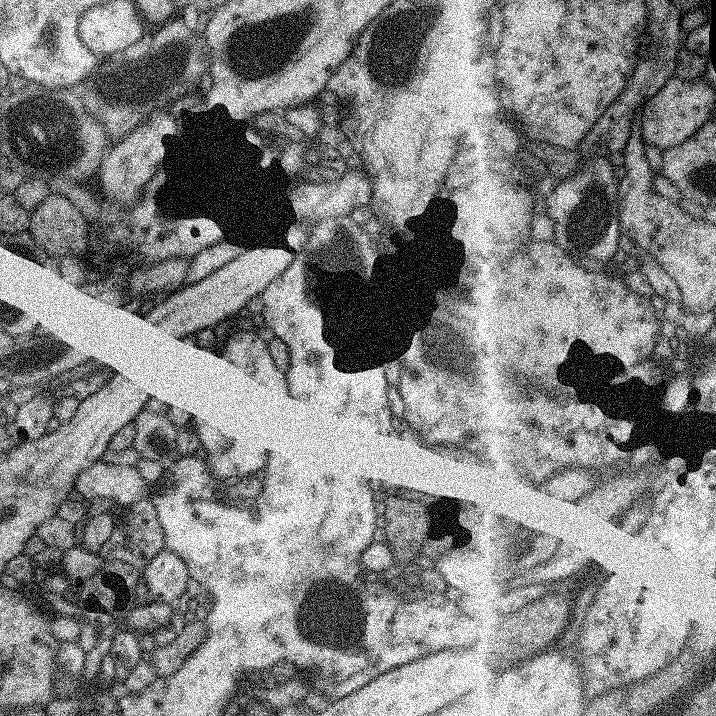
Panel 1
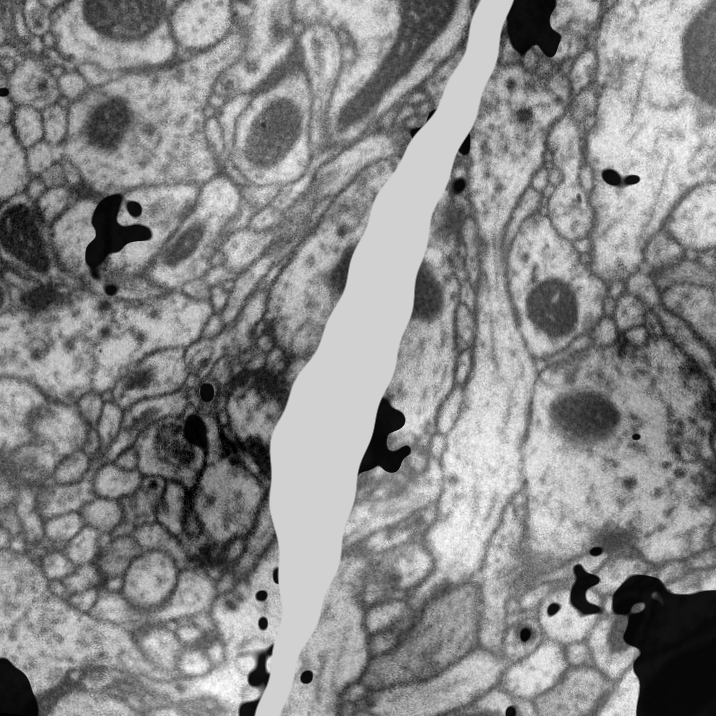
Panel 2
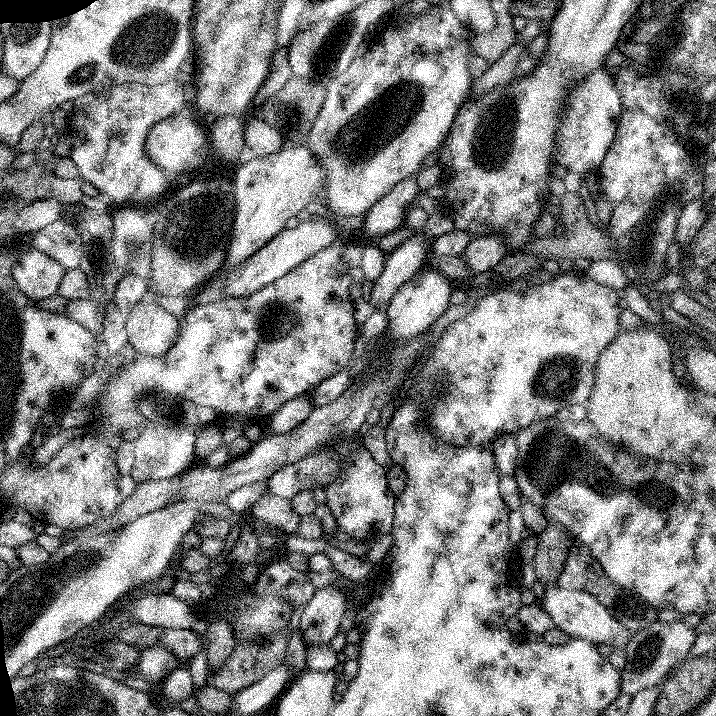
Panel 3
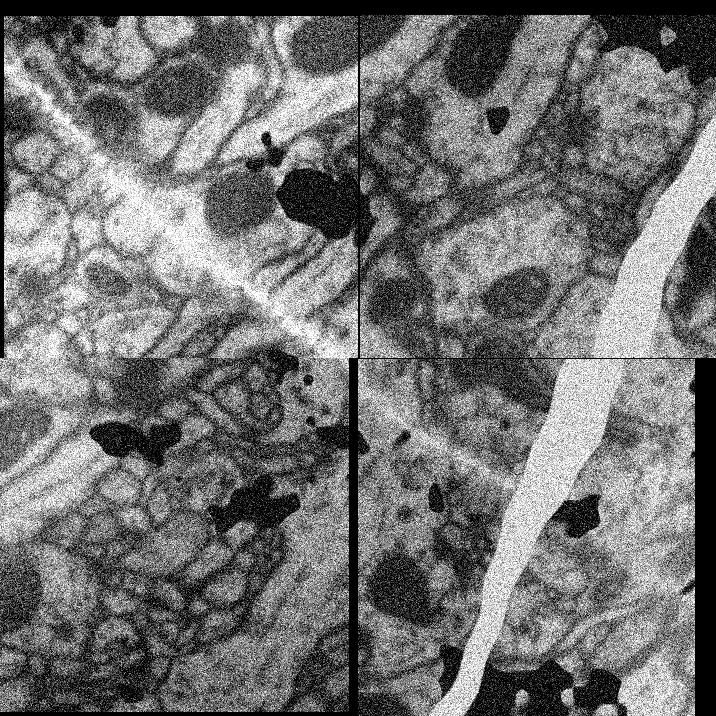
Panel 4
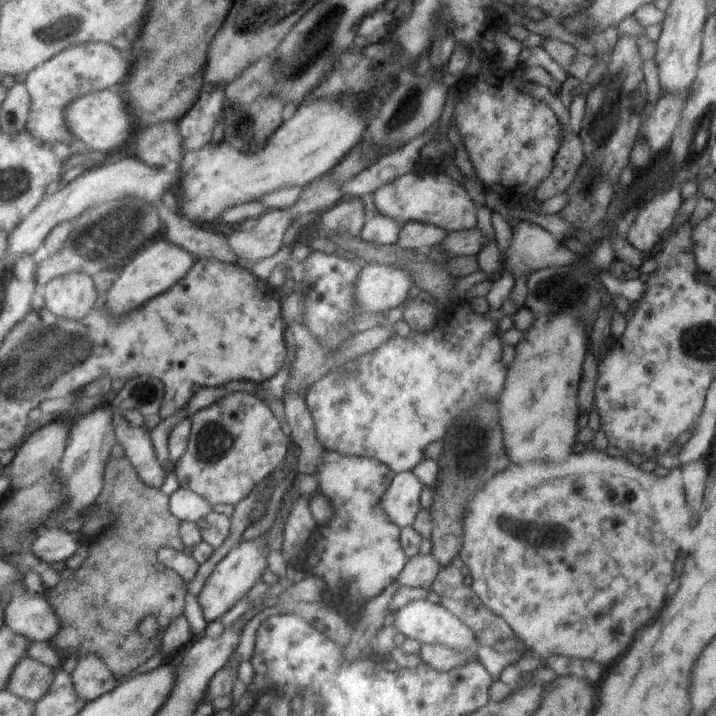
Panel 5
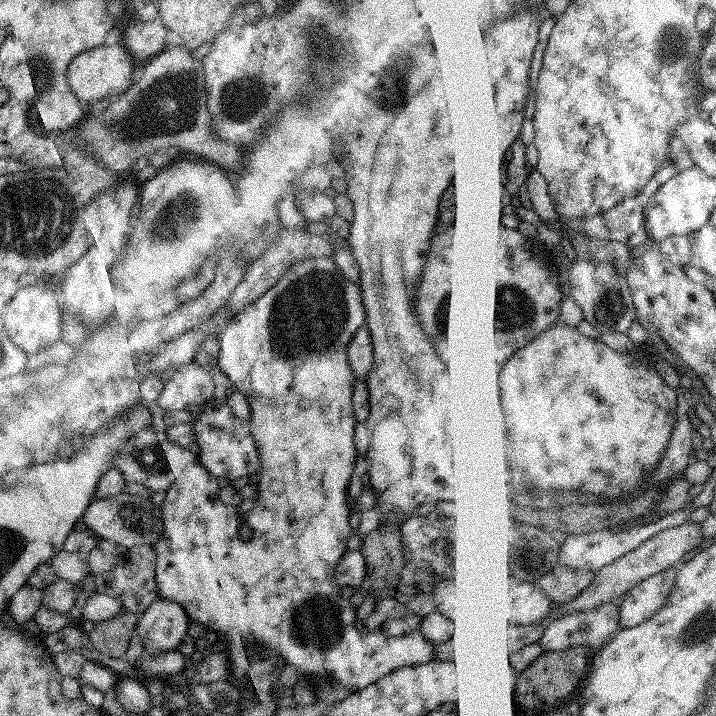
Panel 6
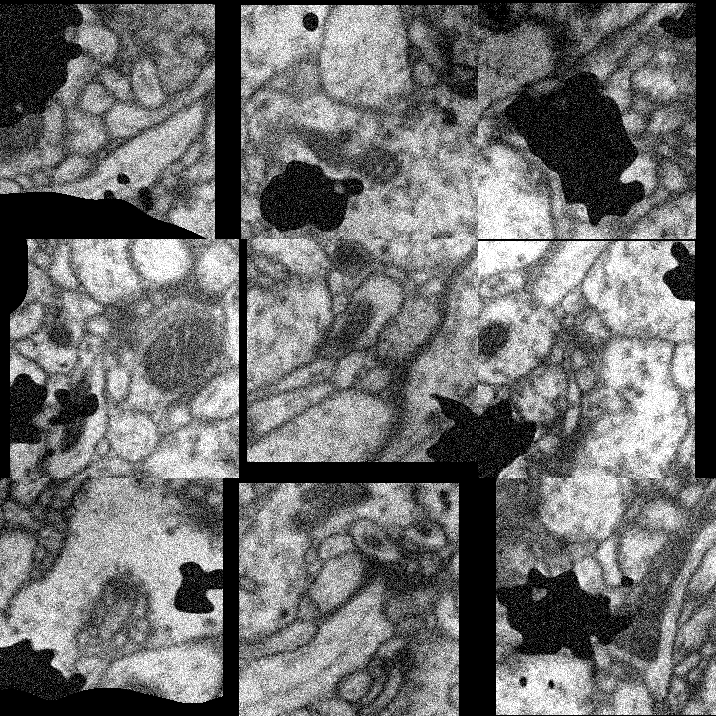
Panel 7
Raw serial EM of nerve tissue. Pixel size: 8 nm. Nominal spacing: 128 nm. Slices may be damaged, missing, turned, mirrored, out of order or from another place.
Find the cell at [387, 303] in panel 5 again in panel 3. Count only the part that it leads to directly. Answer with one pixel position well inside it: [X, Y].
[421, 301]

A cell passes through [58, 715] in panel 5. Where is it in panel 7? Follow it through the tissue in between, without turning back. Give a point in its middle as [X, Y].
[124, 120]

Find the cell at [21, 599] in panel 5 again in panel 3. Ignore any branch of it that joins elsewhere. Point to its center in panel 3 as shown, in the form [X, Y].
[184, 643]

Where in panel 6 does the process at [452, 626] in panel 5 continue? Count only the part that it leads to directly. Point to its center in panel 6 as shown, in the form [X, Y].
[516, 602]

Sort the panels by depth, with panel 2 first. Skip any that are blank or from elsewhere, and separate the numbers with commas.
2, 6, 1, 4, 3, 7, 5

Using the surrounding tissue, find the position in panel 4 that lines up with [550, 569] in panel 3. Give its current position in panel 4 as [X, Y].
[484, 496]

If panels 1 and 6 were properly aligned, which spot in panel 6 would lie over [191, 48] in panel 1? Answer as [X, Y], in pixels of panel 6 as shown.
[171, 97]

